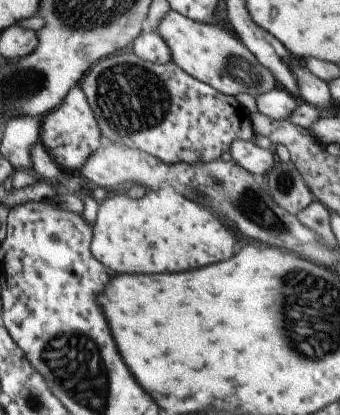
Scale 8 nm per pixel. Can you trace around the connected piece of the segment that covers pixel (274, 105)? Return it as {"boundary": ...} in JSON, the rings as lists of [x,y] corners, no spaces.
{"boundary":[[[285,89],[271,90],[254,98],[258,113],[272,120],[286,120],[300,103]]]}

